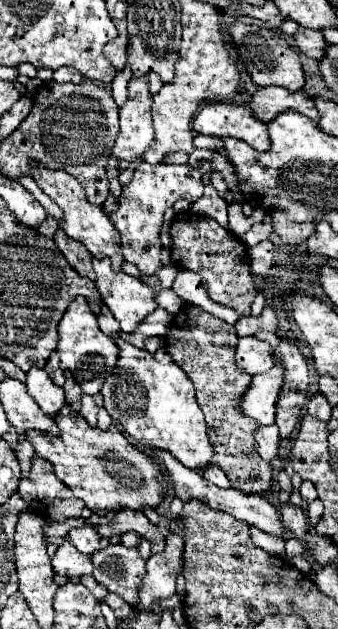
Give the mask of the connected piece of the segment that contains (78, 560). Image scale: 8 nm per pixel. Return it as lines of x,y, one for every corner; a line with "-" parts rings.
64,541
54,559
52,559
52,567
56,575
64,575
64,577
80,577
80,575
92,575
94,565
90,561
88,555
82,555
78,549
74,549
74,545
70,545
70,541

